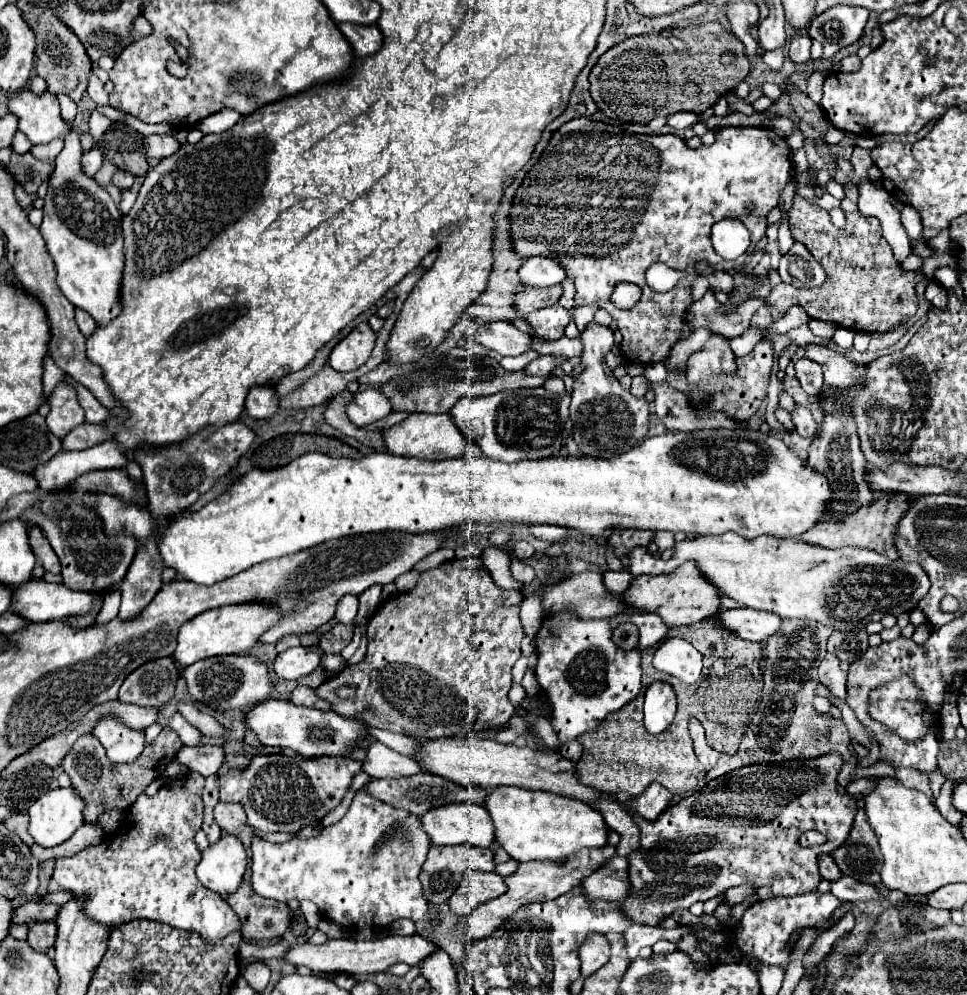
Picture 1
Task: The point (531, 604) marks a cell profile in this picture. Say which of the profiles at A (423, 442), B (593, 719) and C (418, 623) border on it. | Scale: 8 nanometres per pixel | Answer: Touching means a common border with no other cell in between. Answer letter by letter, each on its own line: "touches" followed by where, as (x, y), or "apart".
A: apart
B: touches (540, 627)
C: touches (519, 617)

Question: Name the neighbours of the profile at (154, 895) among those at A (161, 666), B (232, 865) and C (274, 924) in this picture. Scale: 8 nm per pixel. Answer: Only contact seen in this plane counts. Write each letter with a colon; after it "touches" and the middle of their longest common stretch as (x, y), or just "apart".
A: apart
B: touches (201, 881)
C: touches (235, 913)

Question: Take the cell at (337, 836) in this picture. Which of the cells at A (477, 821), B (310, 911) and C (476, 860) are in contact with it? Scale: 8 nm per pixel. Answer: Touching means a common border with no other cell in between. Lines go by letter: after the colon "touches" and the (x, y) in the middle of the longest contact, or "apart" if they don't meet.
A: touches (425, 830)
B: touches (315, 905)
C: touches (419, 878)

